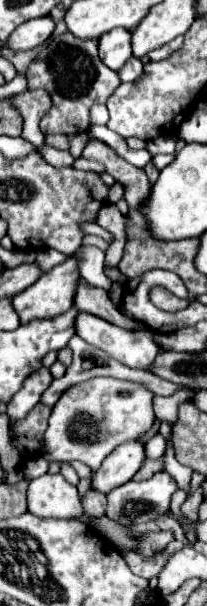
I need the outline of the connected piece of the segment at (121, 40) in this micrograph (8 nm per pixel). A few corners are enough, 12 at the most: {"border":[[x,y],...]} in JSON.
{"border":[[115,28],[101,36],[99,56],[119,70],[131,56],[131,30]]}

